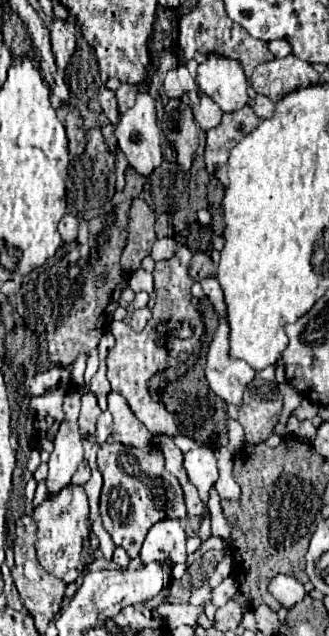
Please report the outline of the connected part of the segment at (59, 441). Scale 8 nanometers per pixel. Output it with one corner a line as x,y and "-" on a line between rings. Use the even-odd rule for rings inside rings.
68,393
64,397
64,421
60,431
54,437
54,451
50,453
48,461
48,477
46,487
48,495
62,491
62,487
70,485
72,475
78,469
78,463
84,459
82,449
82,435
78,431
78,413
80,413
80,395

